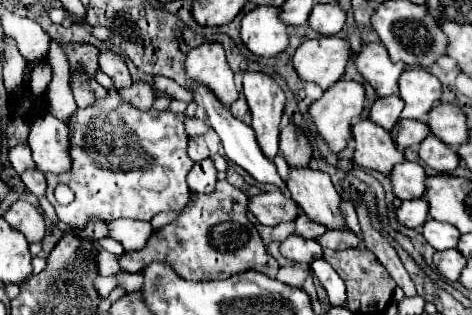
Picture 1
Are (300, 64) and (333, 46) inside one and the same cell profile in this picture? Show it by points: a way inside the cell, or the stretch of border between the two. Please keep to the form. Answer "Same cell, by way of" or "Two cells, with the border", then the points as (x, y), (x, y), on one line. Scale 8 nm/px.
Same cell, by way of (318, 62)

